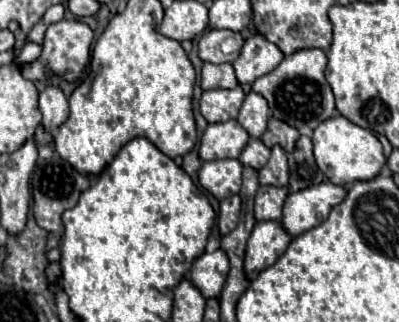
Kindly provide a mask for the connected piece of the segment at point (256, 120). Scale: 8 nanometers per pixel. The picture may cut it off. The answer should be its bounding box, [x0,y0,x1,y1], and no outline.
[237,92,269,138]

